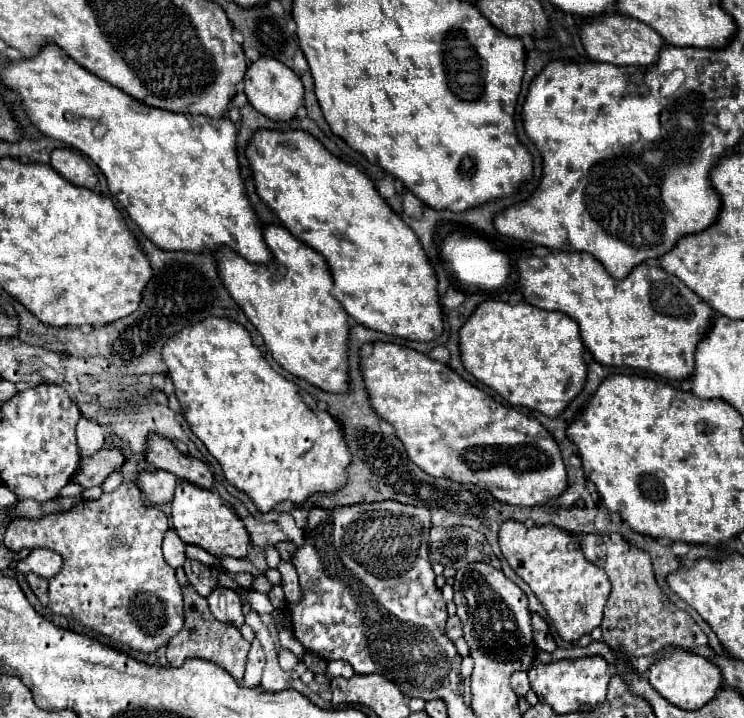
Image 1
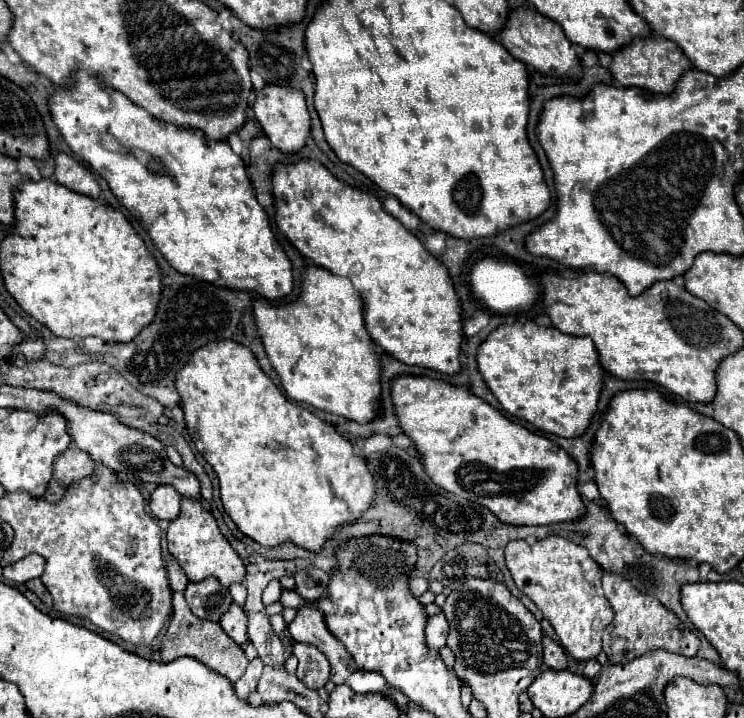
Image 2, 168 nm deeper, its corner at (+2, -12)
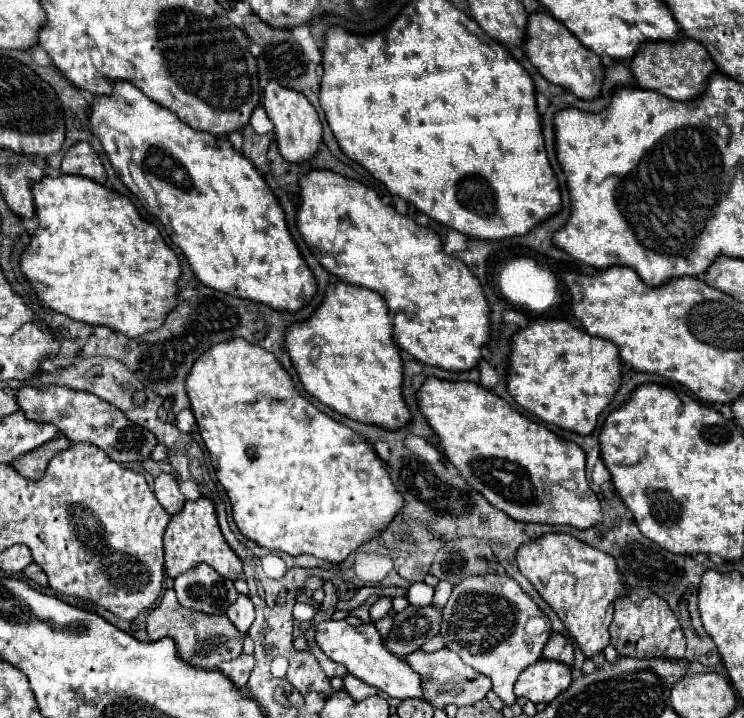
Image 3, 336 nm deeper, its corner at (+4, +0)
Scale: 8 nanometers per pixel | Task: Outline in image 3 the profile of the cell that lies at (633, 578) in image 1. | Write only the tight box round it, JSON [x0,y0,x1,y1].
[610,588,686,662]

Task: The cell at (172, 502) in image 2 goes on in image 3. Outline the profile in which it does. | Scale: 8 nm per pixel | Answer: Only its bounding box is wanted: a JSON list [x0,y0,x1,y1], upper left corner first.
[154,474,186,516]

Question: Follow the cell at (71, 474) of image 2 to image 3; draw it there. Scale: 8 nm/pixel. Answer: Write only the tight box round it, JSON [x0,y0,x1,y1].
[10,436,68,478]

